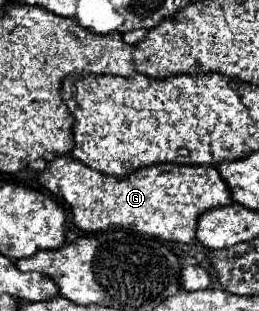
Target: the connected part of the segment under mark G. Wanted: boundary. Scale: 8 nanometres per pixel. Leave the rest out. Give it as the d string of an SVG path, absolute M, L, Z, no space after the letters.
M63 155L47 163L47 167L39 173L39 183L47 187L53 195L65 199L65 203L71 207L71 213L73 213L73 225L85 233L133 229L143 235L151 235L163 241L177 241L177 243L195 241L195 227L197 227L197 219L201 213L205 213L211 207L223 207L223 205L233 203L225 181L221 179L221 175L217 173L213 165L161 163L161 165L141 167L127 177L115 177L115 175L103 175L99 171L93 171L81 161L71 159L69 155Z

